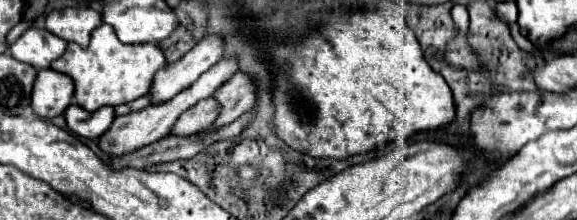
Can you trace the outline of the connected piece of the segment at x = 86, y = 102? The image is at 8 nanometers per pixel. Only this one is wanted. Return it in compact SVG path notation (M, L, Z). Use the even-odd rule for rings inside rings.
M101 24L91 32L91 42L85 48L71 42L67 52L51 64L53 70L67 74L75 84L75 102L87 112L95 112L101 106L119 106L137 100L149 92L151 80L159 68L165 68L165 56L157 44L123 44L117 40L109 24Z

